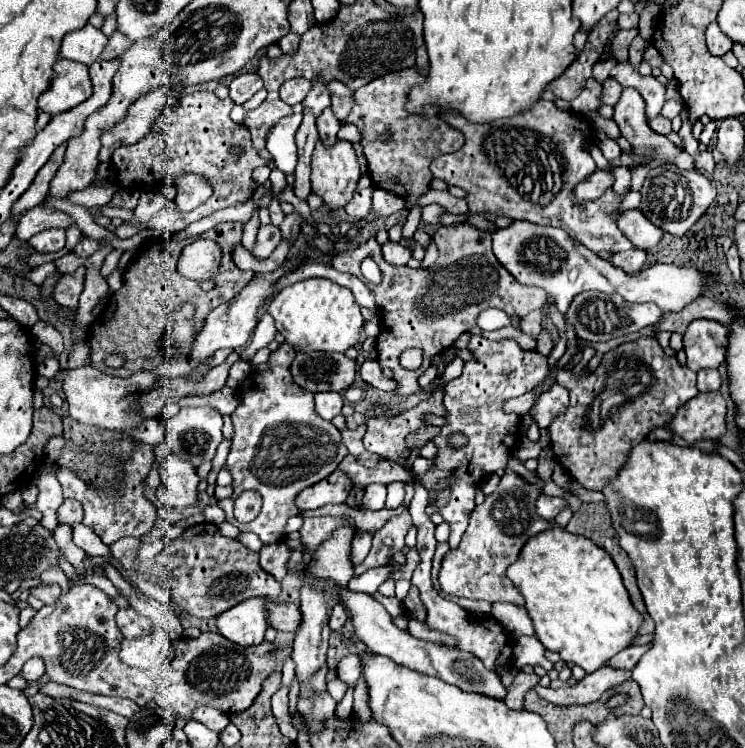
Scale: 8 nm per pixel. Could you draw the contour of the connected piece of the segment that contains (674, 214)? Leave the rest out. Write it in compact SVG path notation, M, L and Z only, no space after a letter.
M660 164L648 172L640 194L640 210L654 226L672 236L684 236L712 204L712 200L716 198L716 188L708 178L700 176L696 168L680 170L674 164Z

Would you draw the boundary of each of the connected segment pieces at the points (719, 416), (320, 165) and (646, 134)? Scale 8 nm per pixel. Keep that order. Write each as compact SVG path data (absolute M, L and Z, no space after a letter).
M720 392L698 394L672 416L670 430L688 444L710 438L718 440L726 434L726 400Z
M320 140L312 152L312 192L318 194L324 202L324 206L330 212L342 210L354 196L356 184L360 178L360 166L356 160L356 152L350 142L338 140L332 150L328 150Z
M624 88L620 102L614 106L614 122L636 150L660 150L660 136L646 122L645 101L638 90Z

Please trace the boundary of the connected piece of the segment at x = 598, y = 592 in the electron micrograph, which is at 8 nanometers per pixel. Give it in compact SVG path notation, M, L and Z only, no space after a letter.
M554 524L552 530L538 534L524 544L518 562L514 562L506 574L524 594L528 616L534 624L538 640L546 646L546 650L558 652L564 662L580 666L587 674L606 666L614 654L628 648L638 636L642 614L632 606L630 596L622 584L622 576L610 554L600 550L594 542L588 542L588 538L568 534Z

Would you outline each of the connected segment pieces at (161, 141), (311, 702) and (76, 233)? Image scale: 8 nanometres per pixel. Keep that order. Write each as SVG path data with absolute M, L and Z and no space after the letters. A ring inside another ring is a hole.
M192 92L184 94L178 104L164 108L164 112L152 124L146 138L132 146L120 146L114 152L114 166L118 170L122 186L132 190L156 190L168 176L180 176L184 172L204 174L214 188L214 194L192 212L182 214L182 226L152 226L156 234L174 234L188 224L234 204L246 202L254 196L252 170L268 162L261 158L250 140L250 132L230 120L230 110L234 102L230 98L220 100L214 92ZM230 146L242 146L244 156L236 158L230 154Z
M328 692L314 694L312 698L298 696L298 712L302 712L308 718L312 730L316 730L316 732L320 732L324 728L322 720L332 716L334 710L336 710L336 702L332 700L332 696Z
M73 224L70 228L66 230L66 245L65 248L70 252L75 248L78 243L82 232L76 224Z

